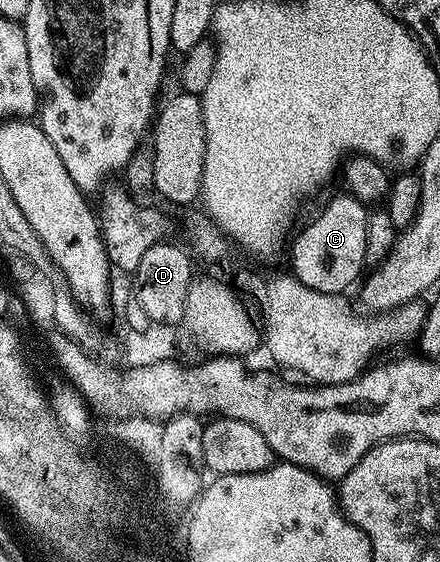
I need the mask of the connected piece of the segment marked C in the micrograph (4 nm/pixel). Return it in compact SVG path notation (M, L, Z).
M339 193L334 195L318 211L318 216L299 233L293 236L290 247L290 267L293 276L307 287L321 293L343 294L363 278L366 262L366 238L368 225L367 204L356 197Z

